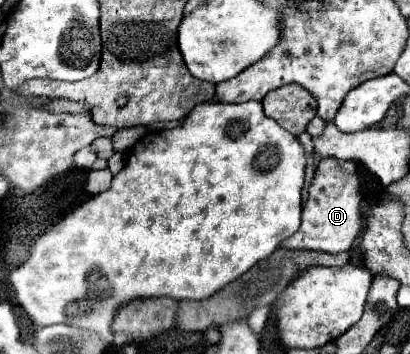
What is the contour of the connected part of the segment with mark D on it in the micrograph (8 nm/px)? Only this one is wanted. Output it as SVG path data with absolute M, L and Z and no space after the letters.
M354 161L344 163L318 163L310 197L302 211L300 229L282 241L284 249L314 249L324 253L344 253L352 247L354 239L362 229L360 221L360 181Z

